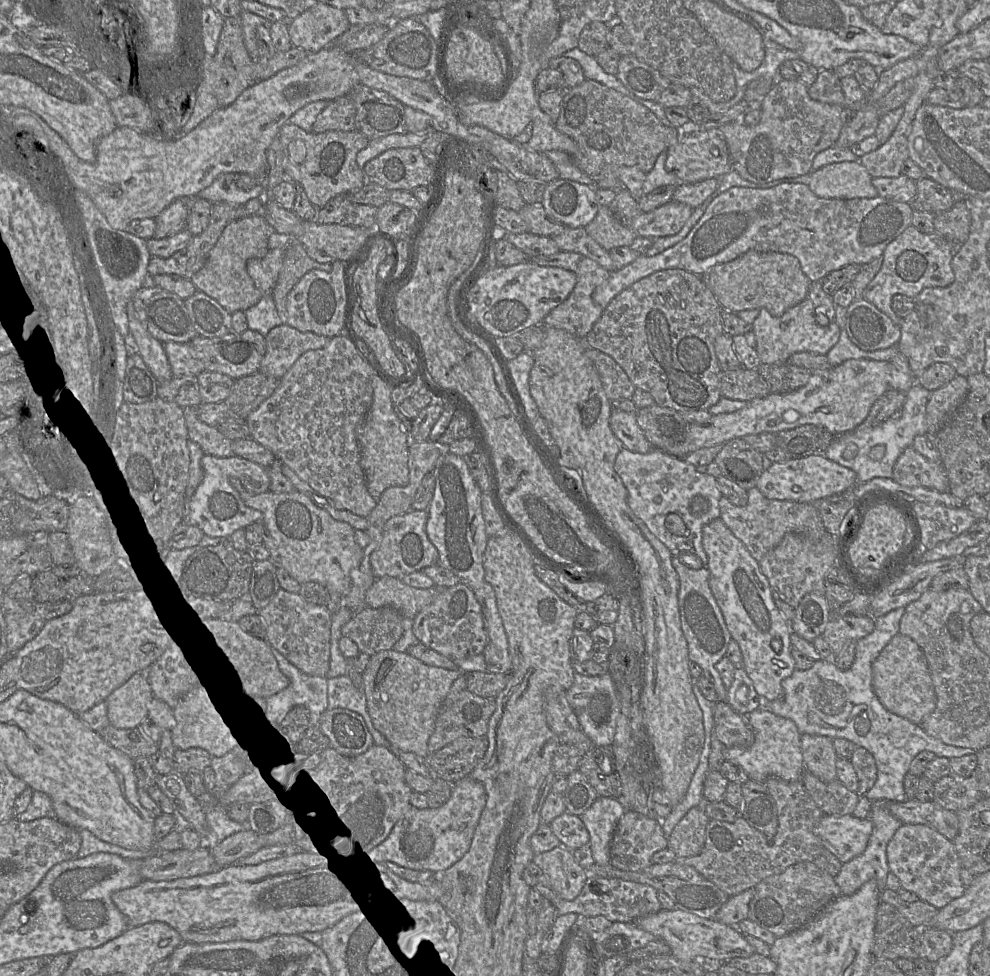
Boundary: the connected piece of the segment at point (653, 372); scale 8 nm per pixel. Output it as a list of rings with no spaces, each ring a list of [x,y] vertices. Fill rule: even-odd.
[[[666,269],[652,273],[640,279],[630,287],[619,293],[604,309],[601,317],[593,325],[591,331],[585,337],[586,345],[595,348],[612,357],[625,371],[635,388],[648,392],[655,400],[655,404],[667,407],[677,412],[691,412],[706,410],[721,399],[720,376],[722,370],[715,353],[715,340],[723,334],[722,307],[712,291],[708,288],[702,277],[683,269]]]

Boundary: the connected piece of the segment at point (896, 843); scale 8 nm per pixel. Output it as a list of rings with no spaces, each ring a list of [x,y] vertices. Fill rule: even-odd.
[[[902,824],[887,844],[886,852],[890,872],[897,876],[902,888],[915,893],[920,900],[942,909],[965,893],[967,887],[963,885],[960,876],[962,864],[953,842],[929,826]]]

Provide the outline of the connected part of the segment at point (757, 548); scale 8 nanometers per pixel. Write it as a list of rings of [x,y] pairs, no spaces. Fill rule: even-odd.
[[[756,487],[747,490],[747,494],[745,506],[736,506],[722,496],[719,500],[720,518],[758,562],[788,533],[826,532],[819,510],[813,503],[768,499]]]

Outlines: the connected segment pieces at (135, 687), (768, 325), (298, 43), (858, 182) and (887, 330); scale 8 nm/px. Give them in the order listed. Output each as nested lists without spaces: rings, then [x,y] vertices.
[[[136,672],[106,698],[110,724],[121,729],[141,725],[148,717],[149,703],[153,697],[146,674]]]
[[[808,297],[787,310],[781,317],[773,317],[766,309],[761,308],[752,324],[752,332],[756,338],[755,350],[761,364],[769,365],[785,364],[793,354],[799,352],[827,355],[839,341],[840,331],[836,321],[824,327],[817,324],[814,306]]]
[[[319,2],[288,25],[294,47],[316,53],[331,44],[350,27],[344,10]]]
[[[856,162],[829,164],[810,172],[810,190],[824,199],[875,198],[878,196],[872,177]]]
[[[854,300],[847,307],[845,330],[863,351],[897,346],[901,338],[901,327],[867,300]]]

